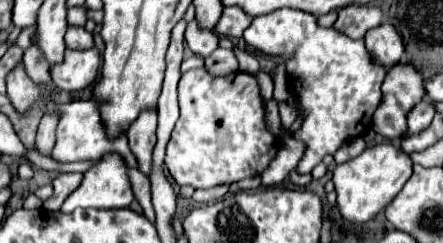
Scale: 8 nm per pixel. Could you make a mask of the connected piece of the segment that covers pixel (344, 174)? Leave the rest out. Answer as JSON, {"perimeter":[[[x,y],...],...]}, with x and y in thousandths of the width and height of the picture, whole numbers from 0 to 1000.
{"perimeter":[[[860,588],[824,613],[810,646],[770,671],[752,704],[752,753],[761,786],[761,860],[770,893],[801,926],[824,926],[851,893],[910,778],[932,712],[928,654],[892,597]]]}

